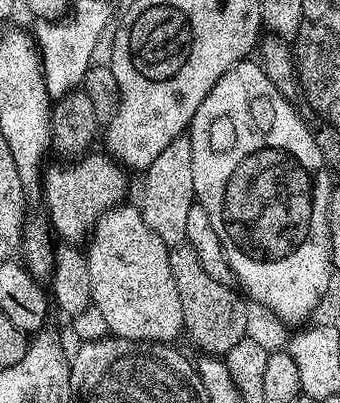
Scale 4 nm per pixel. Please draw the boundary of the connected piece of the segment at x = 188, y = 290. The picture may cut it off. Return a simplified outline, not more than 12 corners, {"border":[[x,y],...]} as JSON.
{"border":[[188,243],[169,249],[184,335],[224,357],[250,331],[242,293]]}

